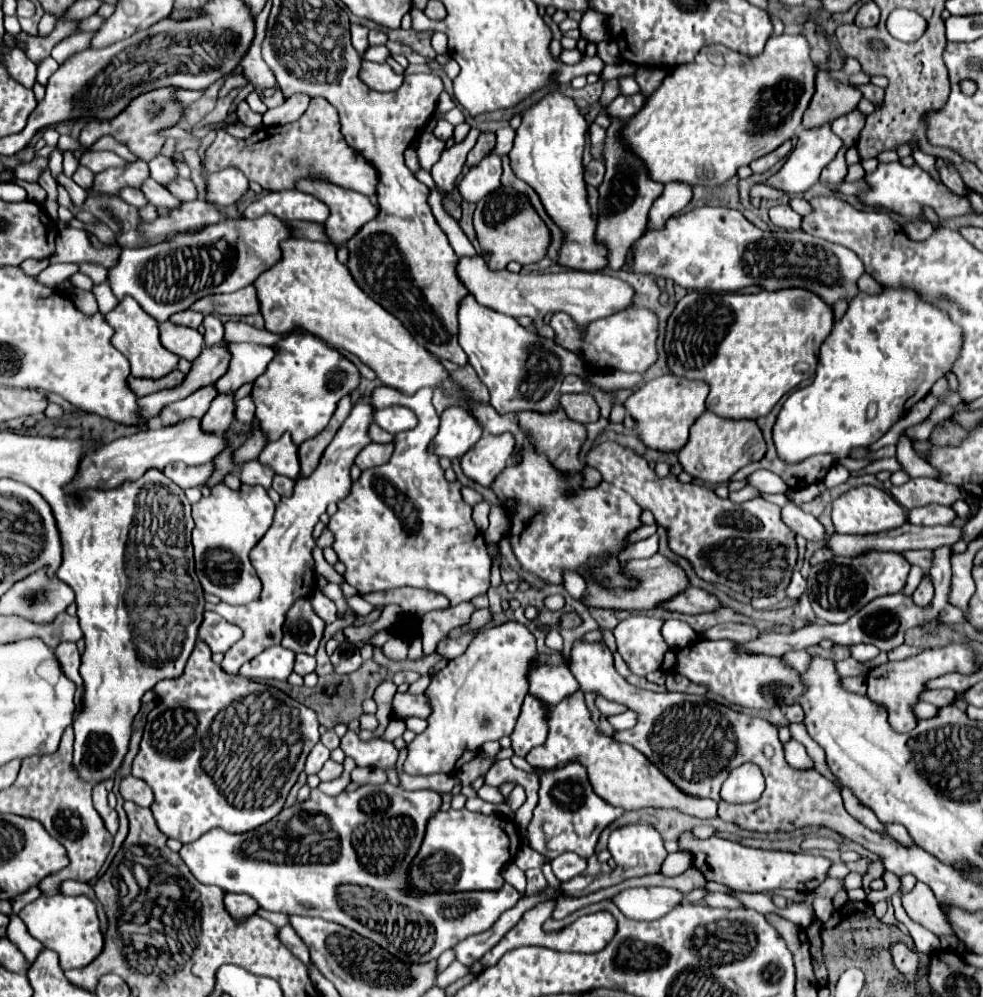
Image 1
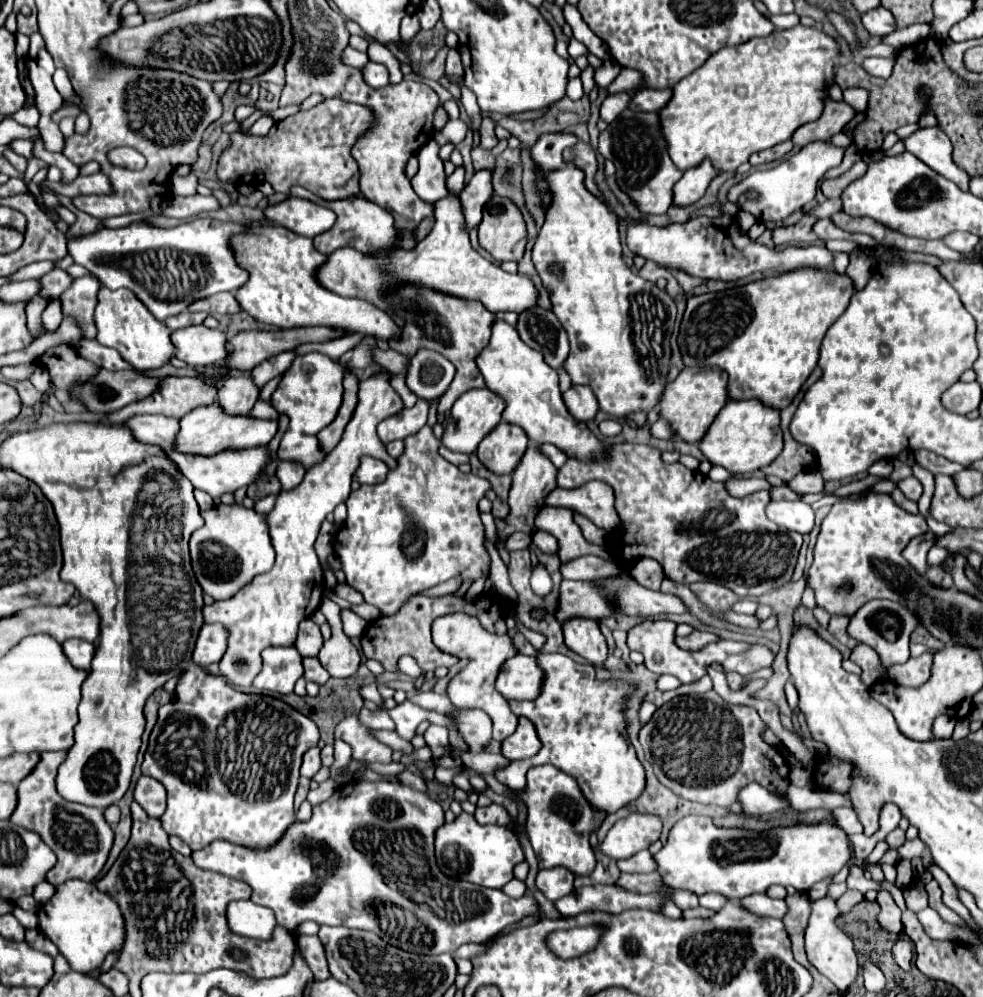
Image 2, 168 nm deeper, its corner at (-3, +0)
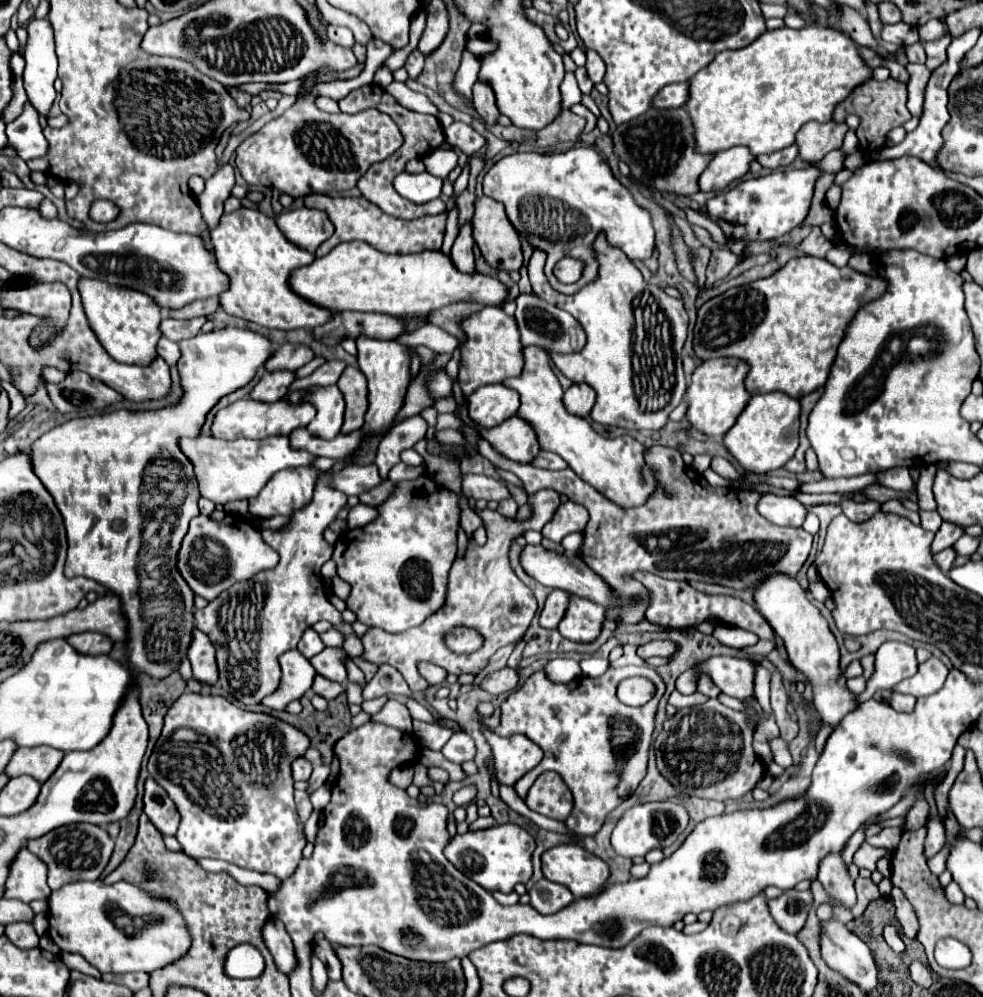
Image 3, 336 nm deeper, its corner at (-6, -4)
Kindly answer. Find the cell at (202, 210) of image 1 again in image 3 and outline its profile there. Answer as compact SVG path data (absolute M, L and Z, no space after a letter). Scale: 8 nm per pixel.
M307 207L281 213L277 217L277 225L293 245L309 253L315 253L317 247L333 233L333 225L331 221L327 221L327 215L319 209Z

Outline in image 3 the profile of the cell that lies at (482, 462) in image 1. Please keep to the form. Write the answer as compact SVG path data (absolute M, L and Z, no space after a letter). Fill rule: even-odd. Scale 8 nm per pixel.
M465 400L461 407L460 418L478 431L481 437L485 437L493 445L493 449L497 449L501 455L505 455L517 463L529 463L531 457L539 455L541 447L537 441L537 433L527 421L513 415L507 421L503 421L499 427L480 428L468 417L466 405ZM531 447L533 447L533 453L531 453Z

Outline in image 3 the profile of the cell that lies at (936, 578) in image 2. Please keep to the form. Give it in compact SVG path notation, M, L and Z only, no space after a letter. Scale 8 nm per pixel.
M947 547L947 549L943 549L941 553L937 553L935 555L935 561L939 561L939 567L945 571L945 573L949 573L949 569L951 569L951 565L957 565L957 553L955 553L955 549L953 547Z

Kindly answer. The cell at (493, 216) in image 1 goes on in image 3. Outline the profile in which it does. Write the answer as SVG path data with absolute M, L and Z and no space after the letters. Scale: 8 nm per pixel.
M477 197L475 199L475 211L471 217L471 227L473 227L473 239L481 249L483 259L501 271L513 271L513 269L521 269L523 263L523 255L521 255L521 239L515 233L515 227L507 221L505 209L499 201L491 199L491 197Z

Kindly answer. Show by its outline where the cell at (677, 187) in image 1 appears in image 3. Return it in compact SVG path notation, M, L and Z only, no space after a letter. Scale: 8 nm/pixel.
M731 147L727 151L719 151L699 177L701 191L725 189L729 183L747 175L753 161L755 157L747 147Z

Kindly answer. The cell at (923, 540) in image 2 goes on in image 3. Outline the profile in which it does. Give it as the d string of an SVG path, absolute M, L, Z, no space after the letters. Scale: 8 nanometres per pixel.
M943 521L941 529L935 533L935 539L933 539L933 545L931 545L931 551L933 553L939 553L947 547L951 547L961 535L965 533L965 529L961 525L955 525L955 523L947 523Z

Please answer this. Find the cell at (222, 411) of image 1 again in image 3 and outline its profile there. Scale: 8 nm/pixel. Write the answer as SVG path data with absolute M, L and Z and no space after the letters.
M275 371L275 373L265 373L263 379L255 385L255 389L251 391L253 399L259 401L277 401L281 397L287 395L289 385L295 381L295 373L293 371Z

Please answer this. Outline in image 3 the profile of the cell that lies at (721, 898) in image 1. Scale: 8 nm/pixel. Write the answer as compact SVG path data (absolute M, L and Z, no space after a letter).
M789 889L783 891L781 897L769 901L769 911L773 919L783 927L783 931L791 935L797 935L803 929L811 907L813 907L813 895L809 889L807 891Z

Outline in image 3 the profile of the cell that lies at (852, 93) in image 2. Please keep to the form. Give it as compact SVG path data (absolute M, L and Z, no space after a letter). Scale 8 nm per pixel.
M848 130L845 134L841 149L845 153L845 157L849 156L859 148L859 141L855 131Z

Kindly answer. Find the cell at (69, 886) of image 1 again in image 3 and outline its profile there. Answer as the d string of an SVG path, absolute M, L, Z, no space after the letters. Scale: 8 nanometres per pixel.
M61 953L61 959L63 959L63 963L69 967L69 969L75 969L75 971L81 971L81 973L87 973L87 975L93 975L93 977L100 979L102 974L97 971L97 969L93 969L83 957L79 957L79 955L73 955L73 953Z

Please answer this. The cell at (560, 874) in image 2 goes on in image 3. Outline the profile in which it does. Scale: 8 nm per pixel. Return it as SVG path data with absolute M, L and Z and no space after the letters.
M547 879L537 881L529 889L529 897L531 897L531 907L541 915L557 913L559 909L567 907L573 901L573 897L567 893L567 889L563 889L563 885L555 885Z

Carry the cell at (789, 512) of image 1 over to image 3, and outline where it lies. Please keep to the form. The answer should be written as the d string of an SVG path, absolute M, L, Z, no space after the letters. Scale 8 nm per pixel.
M763 493L757 503L757 511L775 525L795 525L801 527L807 509L795 497L779 497L773 493Z

